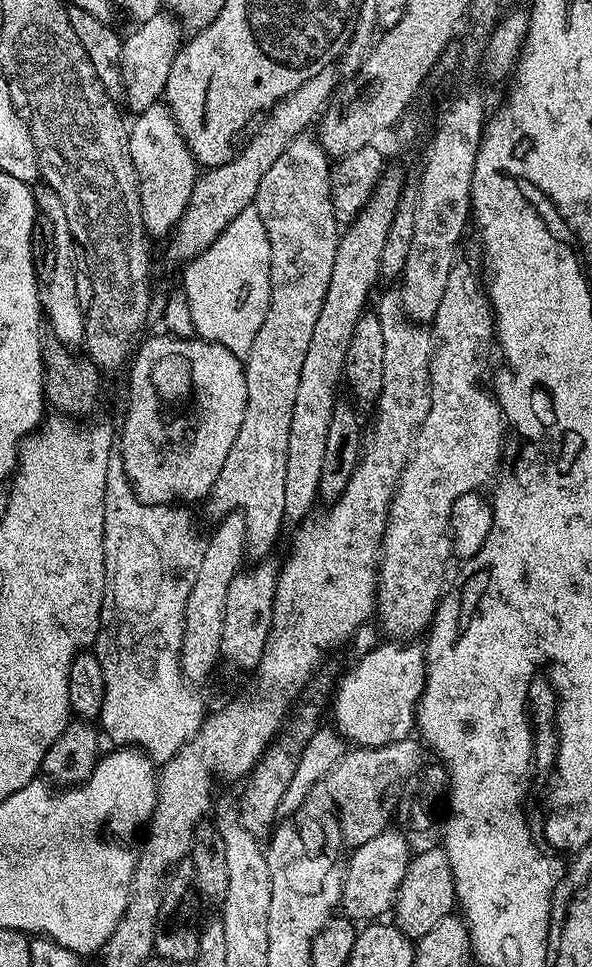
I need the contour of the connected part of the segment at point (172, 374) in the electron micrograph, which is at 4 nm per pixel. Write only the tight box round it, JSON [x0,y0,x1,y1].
[118,335,248,505]

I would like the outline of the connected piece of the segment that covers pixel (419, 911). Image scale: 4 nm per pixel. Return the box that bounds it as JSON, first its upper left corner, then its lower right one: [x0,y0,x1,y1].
[394,847,457,942]

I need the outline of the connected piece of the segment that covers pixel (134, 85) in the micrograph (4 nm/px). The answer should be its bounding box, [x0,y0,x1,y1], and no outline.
[122,10,182,114]

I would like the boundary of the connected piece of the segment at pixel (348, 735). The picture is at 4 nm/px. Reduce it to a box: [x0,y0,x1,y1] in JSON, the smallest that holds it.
[332,642,426,748]

